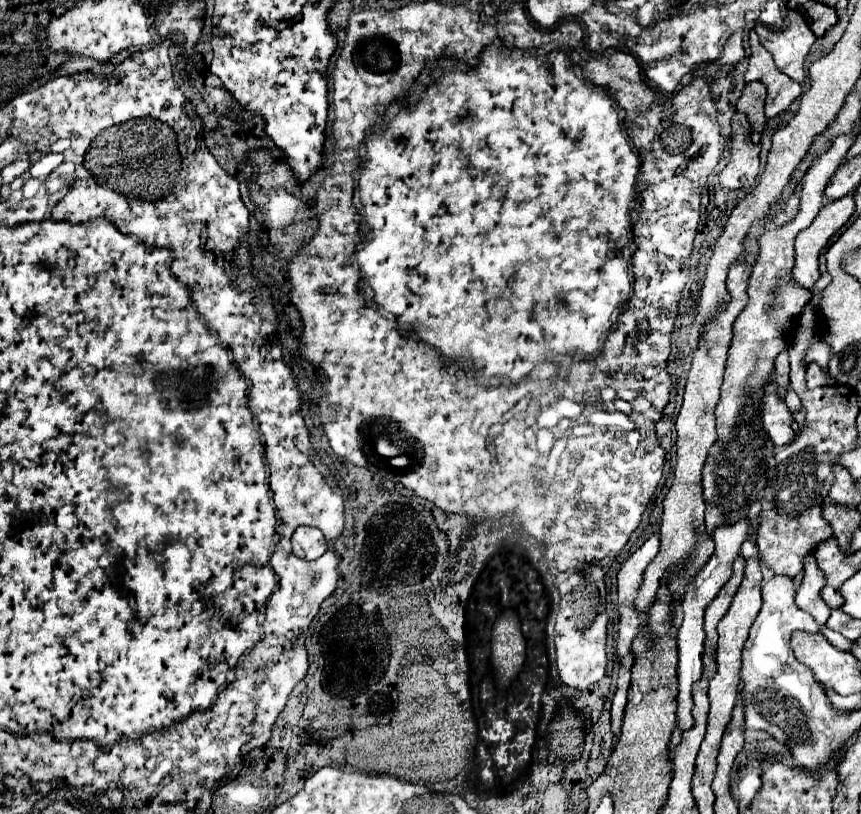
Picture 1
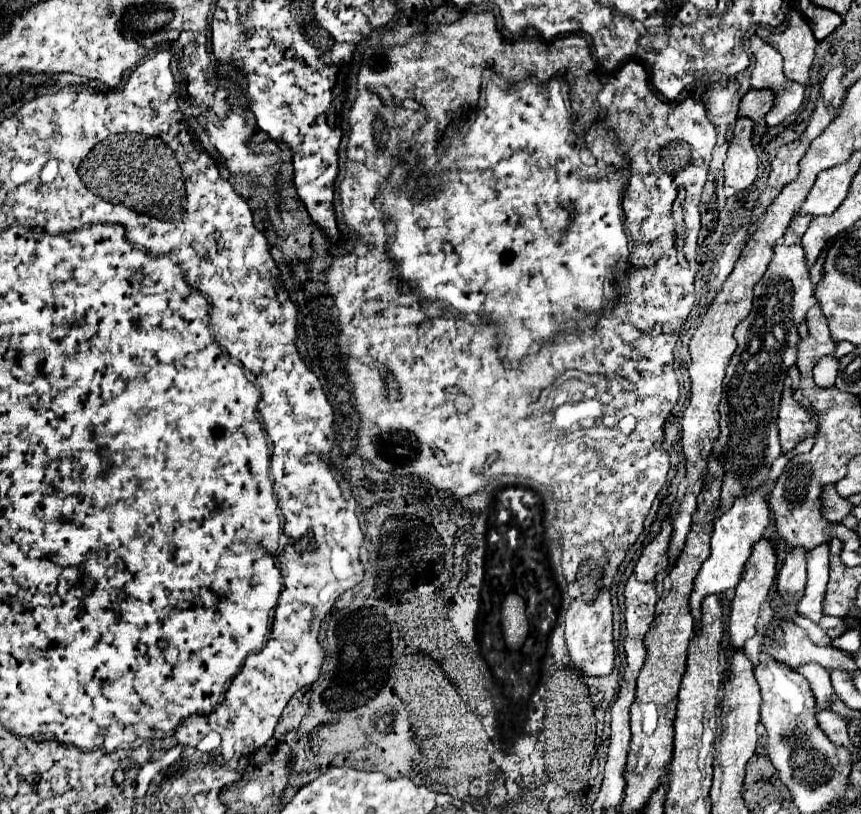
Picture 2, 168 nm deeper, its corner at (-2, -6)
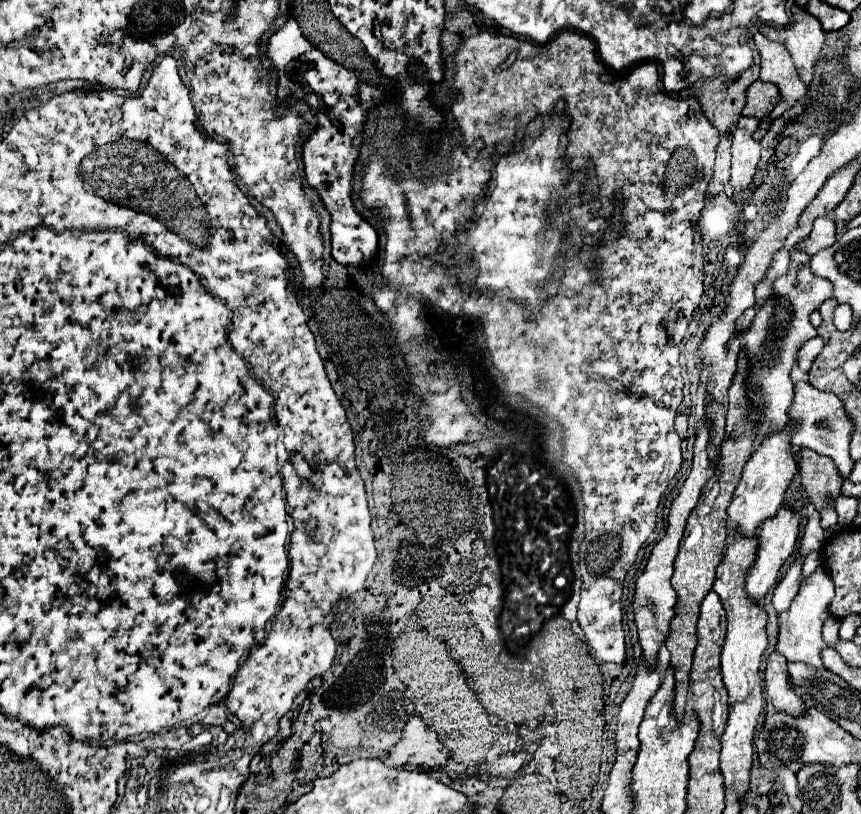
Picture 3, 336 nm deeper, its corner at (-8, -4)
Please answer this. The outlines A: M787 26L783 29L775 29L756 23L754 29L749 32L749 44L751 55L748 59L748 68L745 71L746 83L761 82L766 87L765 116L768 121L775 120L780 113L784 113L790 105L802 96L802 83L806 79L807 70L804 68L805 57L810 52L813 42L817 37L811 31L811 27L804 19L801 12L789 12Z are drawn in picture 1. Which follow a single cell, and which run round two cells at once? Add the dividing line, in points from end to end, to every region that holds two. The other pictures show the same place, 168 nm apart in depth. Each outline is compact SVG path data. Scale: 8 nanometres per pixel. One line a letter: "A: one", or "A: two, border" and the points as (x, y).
A: two, border (754, 29), (753, 31), (760, 43), (772, 56), (774, 64), (800, 85)

